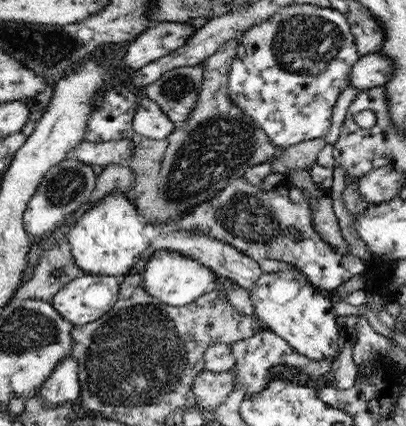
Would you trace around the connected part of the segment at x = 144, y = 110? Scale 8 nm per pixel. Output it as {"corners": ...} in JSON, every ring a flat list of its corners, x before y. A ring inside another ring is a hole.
{"corners":[[148,96,139,104,135,117,135,128,140,137,163,140,172,134,175,125,160,105]]}

